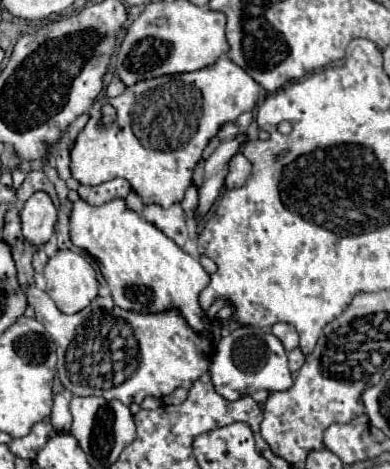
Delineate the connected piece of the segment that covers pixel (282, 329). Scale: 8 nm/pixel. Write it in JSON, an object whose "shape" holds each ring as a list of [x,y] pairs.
{"shape":[[[274,323],[270,327],[270,333],[274,333],[274,337],[278,337],[284,345],[286,351],[292,351],[298,347],[298,331],[292,325],[286,323]]]}

